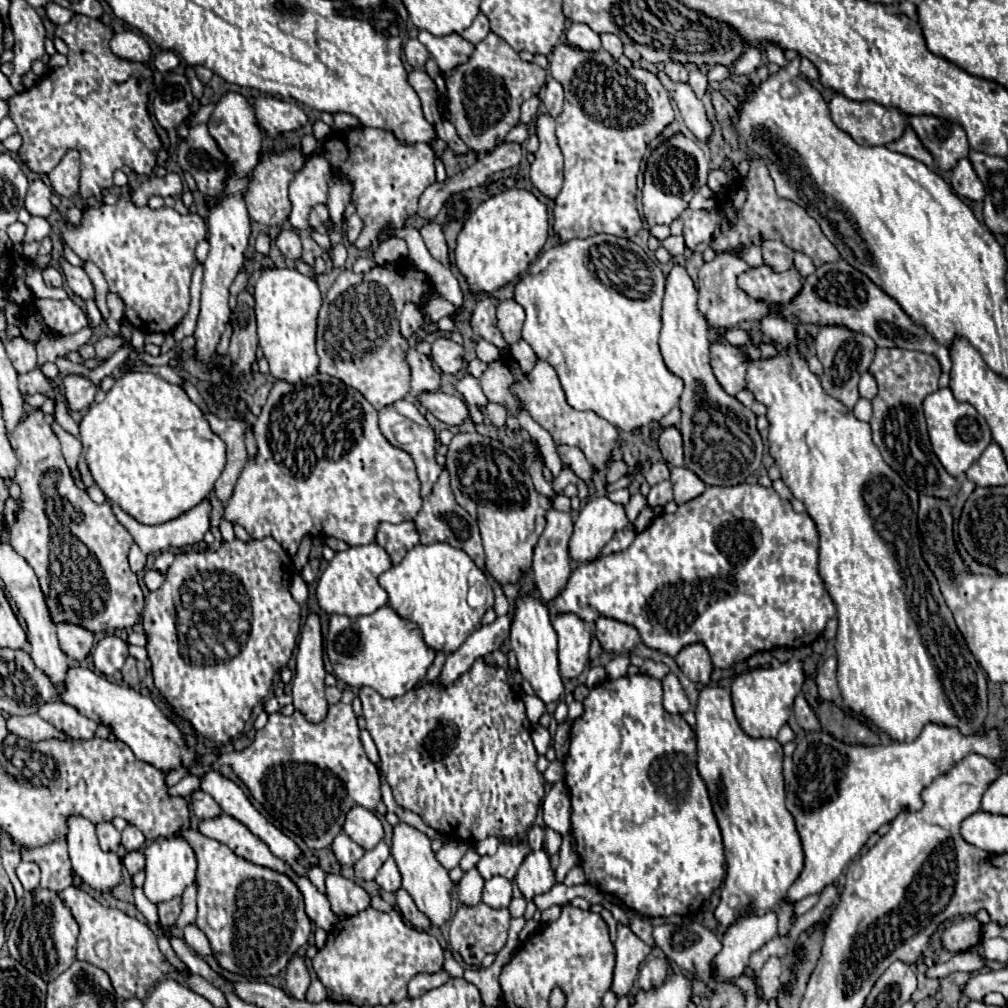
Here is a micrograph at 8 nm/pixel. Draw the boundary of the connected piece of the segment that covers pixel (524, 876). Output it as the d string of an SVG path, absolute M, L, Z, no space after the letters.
M529 852L517 872L515 882L527 900L531 900L537 894L549 892L555 884L555 872L551 868L547 852Z

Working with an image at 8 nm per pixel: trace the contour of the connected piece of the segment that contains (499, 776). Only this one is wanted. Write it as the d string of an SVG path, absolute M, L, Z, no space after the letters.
M479 658L451 686L441 686L437 682L435 684L427 684L427 686L417 686L417 688L409 690L407 694L403 694L399 698L391 698L391 700L379 696L371 688L361 688L359 690L359 700L363 704L363 718L367 722L367 730L369 730L371 738L373 738L377 750L379 750L379 756L381 756L379 768L385 772L387 784L391 786L393 798L395 798L395 802L399 806L419 814L431 828L439 830L447 838L465 840L465 842L471 842L471 844L485 840L489 834L497 836L501 840L515 840L515 838L523 836L529 830L529 826L533 824L533 820L535 820L535 816L539 812L539 806L541 806L541 800L543 800L543 794L545 794L545 778L535 766L537 764L537 752L535 752L535 746L531 742L531 722L525 716L523 700L507 684L507 674L505 674L503 668L489 666L489 664L485 664L483 658Z

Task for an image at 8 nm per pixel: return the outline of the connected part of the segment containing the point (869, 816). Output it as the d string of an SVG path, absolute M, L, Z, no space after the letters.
M927 724L917 740L909 744L891 742L887 746L843 744L823 730L807 732L793 752L795 780L787 792L787 808L795 816L805 850L805 868L787 898L799 902L809 894L819 894L827 884L837 880L851 858L865 846L869 834L891 822L905 806L919 810L921 790L969 752L999 762L1003 752L999 732L963 736L957 728Z

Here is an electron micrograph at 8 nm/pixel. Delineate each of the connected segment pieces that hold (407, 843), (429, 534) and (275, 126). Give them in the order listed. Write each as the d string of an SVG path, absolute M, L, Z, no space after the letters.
M401 822L393 826L393 840L391 840L391 856L397 862L397 868L401 872L401 888L409 892L409 896L415 900L417 908L429 916L429 920L435 926L443 926L451 918L451 878L449 872L439 864L435 858L435 852L431 850L431 840L419 832L417 828Z
M443 470L439 474L437 482L433 484L433 490L423 498L423 508L415 516L413 522L415 522L415 528L417 528L423 544L447 542L453 548L463 550L479 568L485 568L485 552L483 552L483 546L481 546L481 534L479 534L477 520L471 518L469 512L455 502L455 496L453 496L453 490L451 490L451 484L449 484L449 470Z
M271 96L249 98L249 100L255 106L255 114L257 114L261 128L265 128L269 134L295 130L295 128L299 128L299 124L307 122L305 112L291 102L275 100Z

